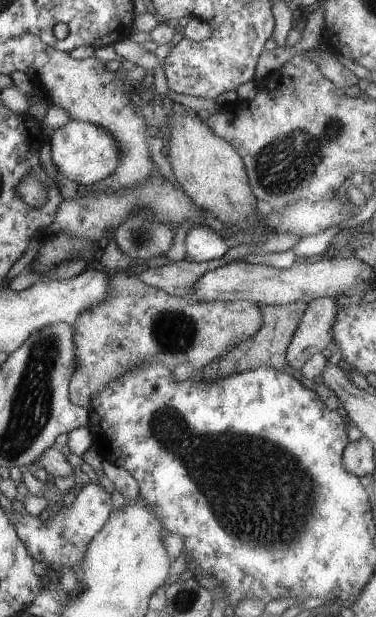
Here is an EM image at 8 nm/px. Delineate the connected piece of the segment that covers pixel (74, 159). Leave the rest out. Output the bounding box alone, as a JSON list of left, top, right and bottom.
[47,119,121,187]

